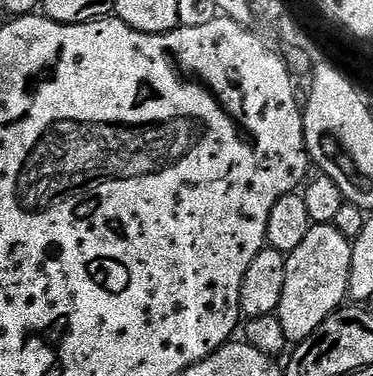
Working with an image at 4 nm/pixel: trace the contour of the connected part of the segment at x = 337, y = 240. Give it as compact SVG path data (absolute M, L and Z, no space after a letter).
M316 223L308 237L286 255L284 269L284 293L276 312L280 325L284 325L284 337L291 344L302 343L311 337L330 314L347 302L350 290L348 277L352 273L352 241L340 233L333 223Z

